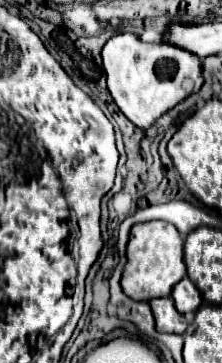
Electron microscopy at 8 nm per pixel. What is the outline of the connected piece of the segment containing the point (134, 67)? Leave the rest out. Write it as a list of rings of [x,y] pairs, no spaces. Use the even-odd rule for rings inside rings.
[[[134,33],[110,37],[102,49],[102,59],[114,103],[140,129],[148,129],[158,117],[196,93],[204,83],[202,65],[196,55],[168,43],[142,43]]]

